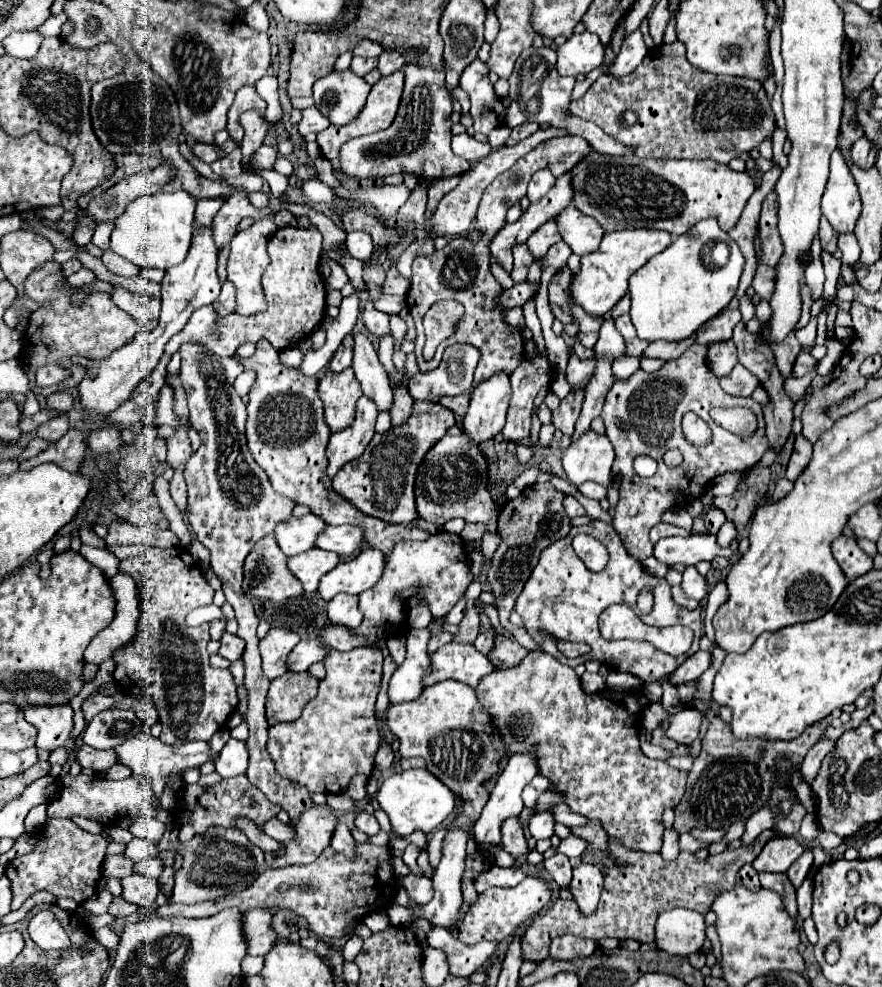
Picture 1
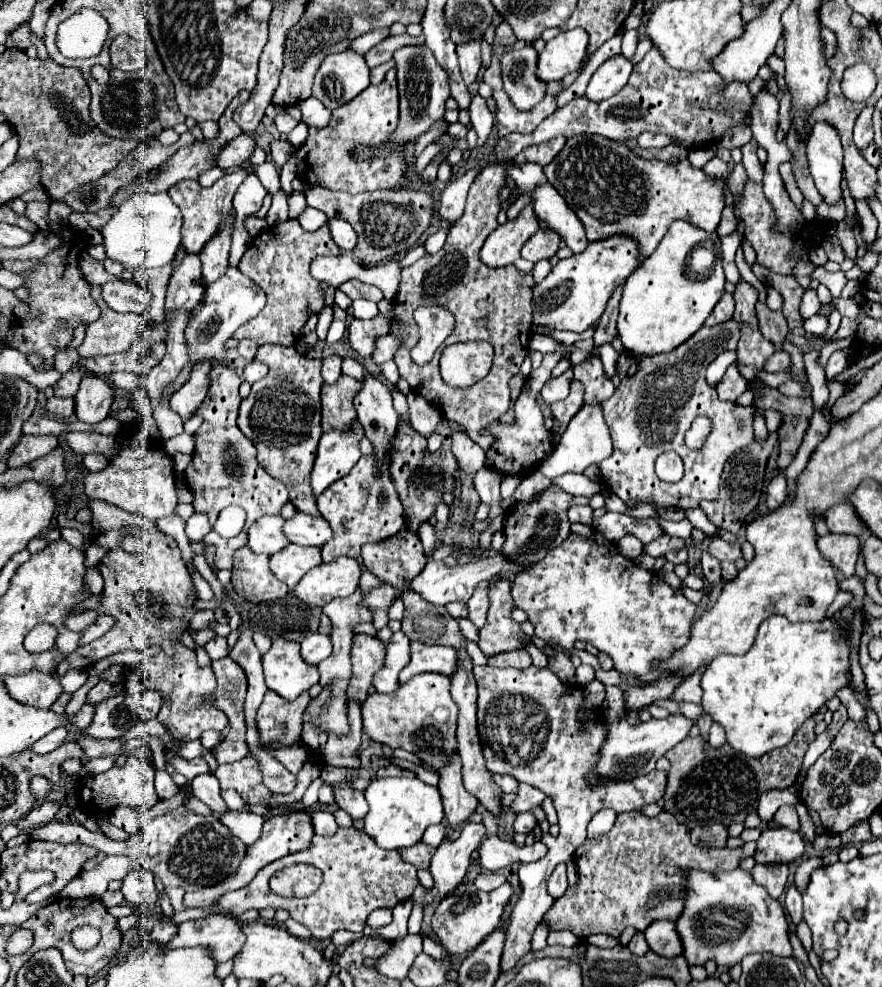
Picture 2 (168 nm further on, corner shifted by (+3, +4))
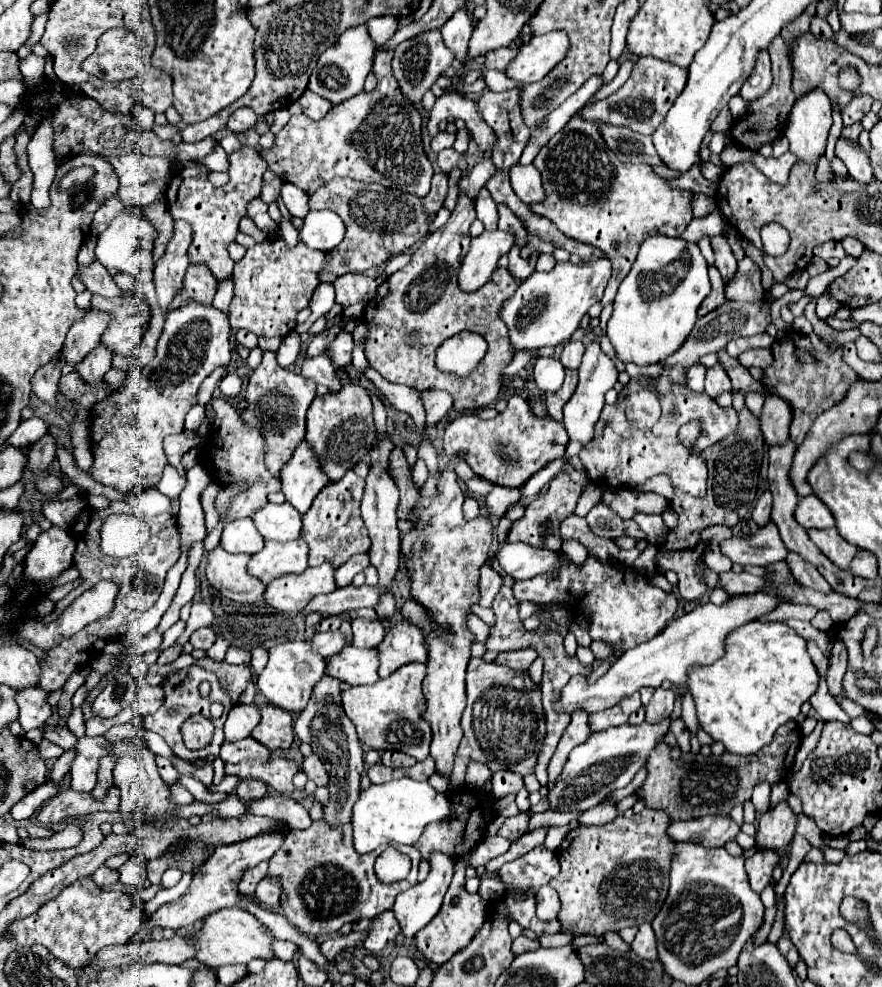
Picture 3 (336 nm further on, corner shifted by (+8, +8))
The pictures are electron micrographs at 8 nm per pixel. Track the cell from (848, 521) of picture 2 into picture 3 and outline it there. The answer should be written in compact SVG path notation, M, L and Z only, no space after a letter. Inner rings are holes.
M817 495L803 497L795 509L795 519L805 527L805 529L827 529L835 527L833 515L829 515L829 507L817 499Z

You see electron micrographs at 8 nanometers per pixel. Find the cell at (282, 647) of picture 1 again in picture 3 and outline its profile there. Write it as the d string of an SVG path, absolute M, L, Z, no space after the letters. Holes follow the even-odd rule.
M289 641L269 649L269 663L257 677L257 687L273 705L287 709L289 713L299 713L301 709L305 709L313 685L321 679L323 669L325 659L319 653L311 651L307 641Z

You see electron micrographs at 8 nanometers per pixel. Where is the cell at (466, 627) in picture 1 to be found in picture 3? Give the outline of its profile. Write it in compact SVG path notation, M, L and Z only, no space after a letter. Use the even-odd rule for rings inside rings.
M483 565L479 571L479 605L481 607L491 607L497 591L501 587L501 577L497 575L497 571L493 571L491 565Z

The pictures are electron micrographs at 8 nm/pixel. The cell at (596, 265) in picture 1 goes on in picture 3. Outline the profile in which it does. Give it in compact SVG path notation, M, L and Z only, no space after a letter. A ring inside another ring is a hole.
M607 255L591 257L589 261L581 261L577 265L565 261L557 263L547 273L533 273L529 279L521 283L511 299L505 301L501 309L501 319L509 327L509 339L515 351L531 349L537 351L541 347L565 345L571 335L577 331L583 315L591 305L599 303L603 297L603 289L609 283L613 273L613 265Z

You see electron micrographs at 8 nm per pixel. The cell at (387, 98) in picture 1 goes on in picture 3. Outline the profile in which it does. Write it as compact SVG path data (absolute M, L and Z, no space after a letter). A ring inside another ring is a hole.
M393 51L375 53L373 71L377 73L377 87L373 91L363 91L353 99L333 105L321 121L311 121L305 115L291 117L279 131L275 145L269 151L261 149L269 169L305 193L317 191L333 177L351 177L419 197L427 195L433 167L421 145L421 115L401 93L391 73L391 59Z

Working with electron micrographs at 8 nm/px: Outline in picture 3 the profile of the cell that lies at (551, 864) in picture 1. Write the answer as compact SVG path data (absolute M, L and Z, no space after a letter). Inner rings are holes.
M549 885L537 889L537 919L553 921L559 913L559 895Z

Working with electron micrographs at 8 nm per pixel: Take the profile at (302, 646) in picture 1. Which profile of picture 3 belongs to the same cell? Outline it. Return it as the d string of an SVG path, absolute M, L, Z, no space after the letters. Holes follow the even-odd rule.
M327 631L327 633L315 633L309 639L313 651L317 651L323 657L333 657L337 655L343 647L345 647L345 639L341 635L341 631Z

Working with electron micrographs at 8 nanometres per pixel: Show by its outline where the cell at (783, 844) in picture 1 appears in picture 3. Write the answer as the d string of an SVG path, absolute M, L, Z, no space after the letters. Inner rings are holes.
M779 803L773 811L765 811L759 819L759 829L755 835L755 847L745 853L751 857L759 849L785 849L795 835L795 813L787 803Z

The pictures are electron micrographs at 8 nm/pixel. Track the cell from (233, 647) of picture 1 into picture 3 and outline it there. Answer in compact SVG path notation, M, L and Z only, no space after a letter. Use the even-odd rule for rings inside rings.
M201 627L191 635L191 645L195 649L203 649L207 651L211 645L215 643L215 631L211 627Z

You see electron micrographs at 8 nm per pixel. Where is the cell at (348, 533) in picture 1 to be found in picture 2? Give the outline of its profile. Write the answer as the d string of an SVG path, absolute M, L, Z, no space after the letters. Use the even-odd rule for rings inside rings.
M296 513L292 519L288 519L282 527L282 533L290 543L296 545L314 545L322 547L332 535L330 525L322 517L312 517L306 513Z

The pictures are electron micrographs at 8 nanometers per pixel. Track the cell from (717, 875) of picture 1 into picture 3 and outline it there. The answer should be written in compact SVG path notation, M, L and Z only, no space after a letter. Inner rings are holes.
M645 807L633 817L615 817L605 825L577 827L569 831L557 849L561 873L549 883L557 889L561 897L561 911L557 919L561 921L563 931L571 931L573 935L605 935L607 931L619 931L623 927L639 927L641 923L651 923L657 911L661 911L661 905L667 897L667 891L655 891L653 883L663 883L661 889L669 887L665 883L669 883L671 861L675 855L675 841L667 835L669 825L671 819L669 815L665 815L665 811Z

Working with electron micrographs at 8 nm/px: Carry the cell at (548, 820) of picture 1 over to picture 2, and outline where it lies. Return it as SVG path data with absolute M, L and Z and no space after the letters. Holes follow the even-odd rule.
M528 811L528 813L518 813L516 821L514 821L514 831L516 833L530 833L536 825L536 819L534 815Z

